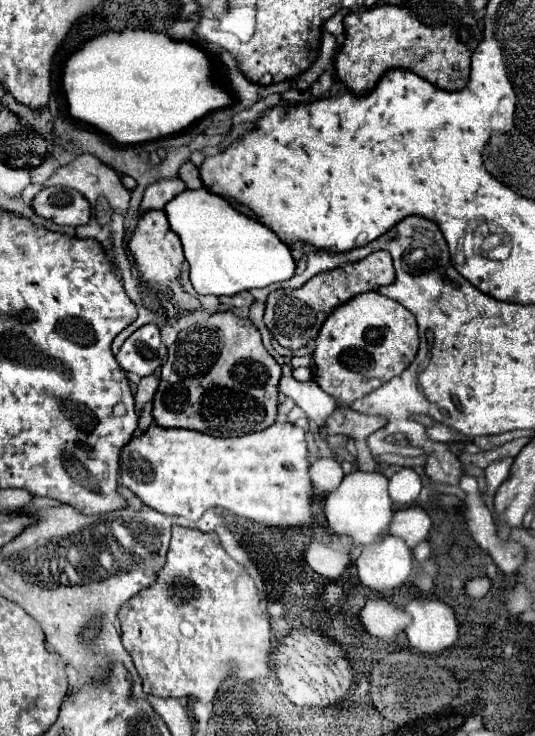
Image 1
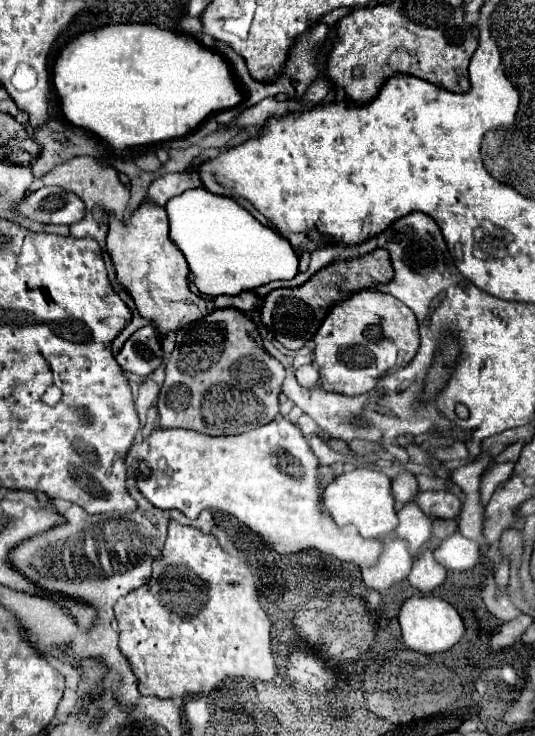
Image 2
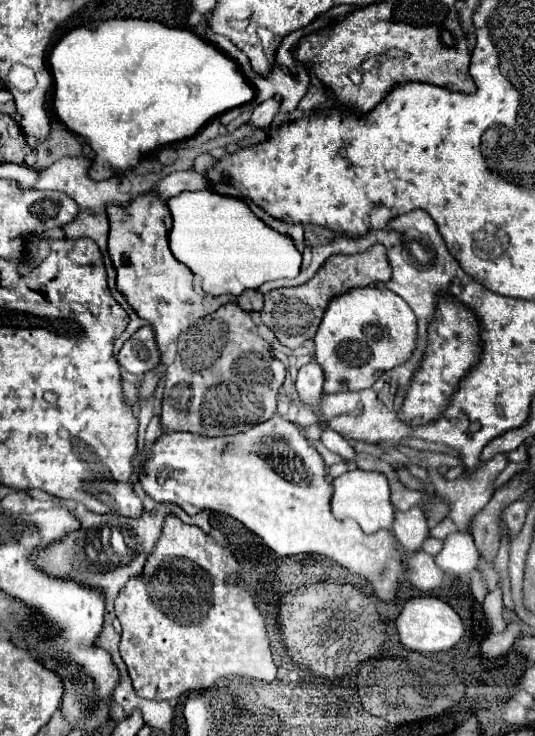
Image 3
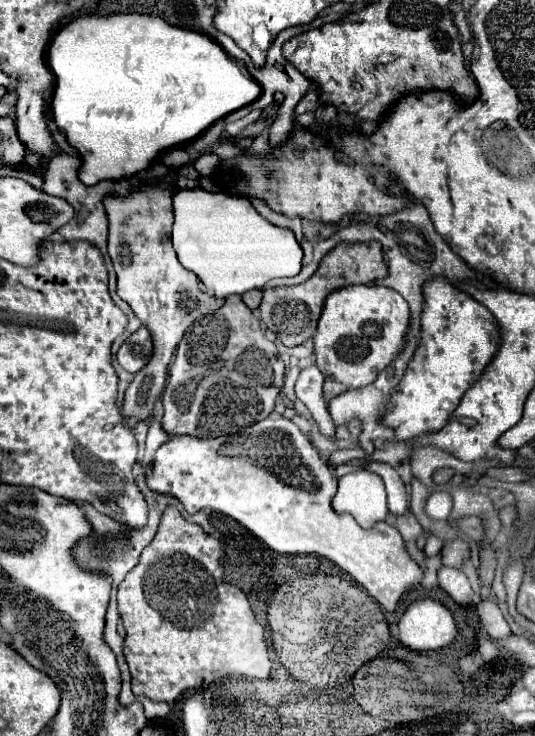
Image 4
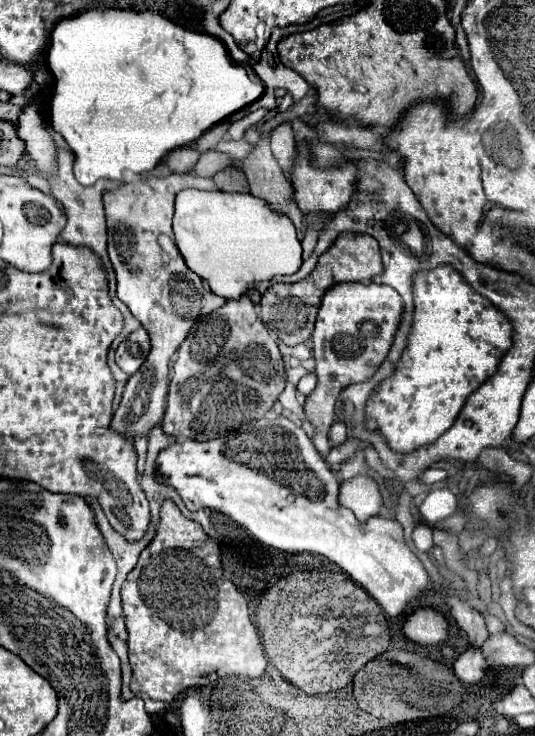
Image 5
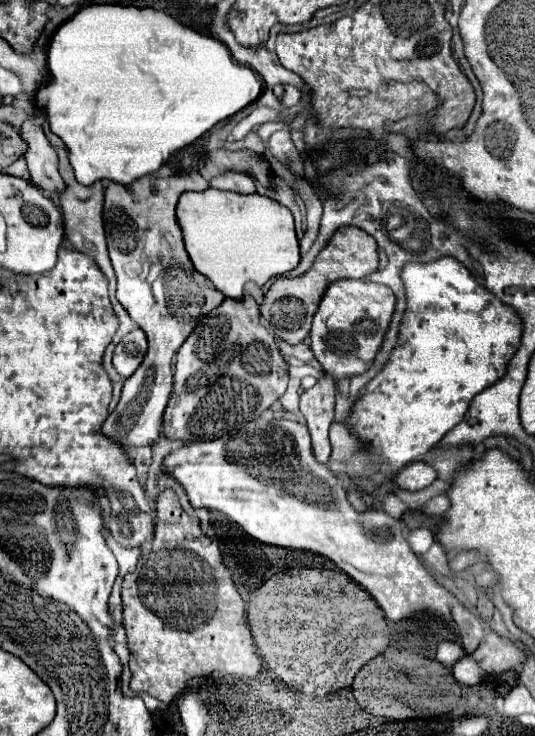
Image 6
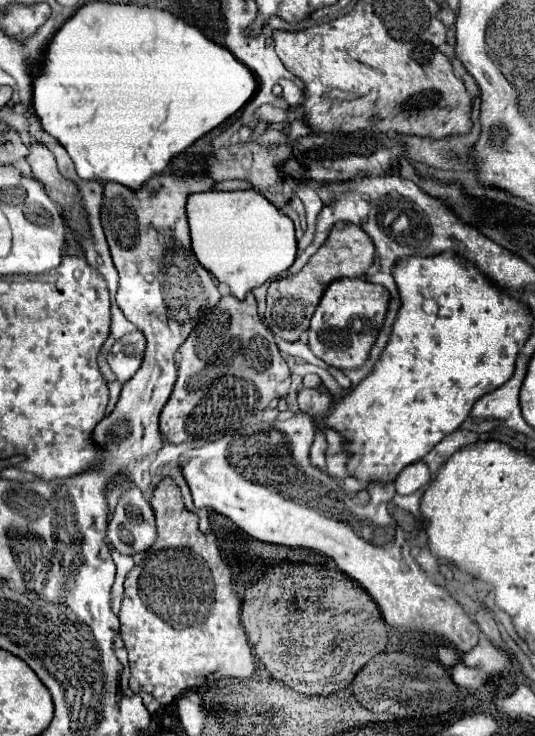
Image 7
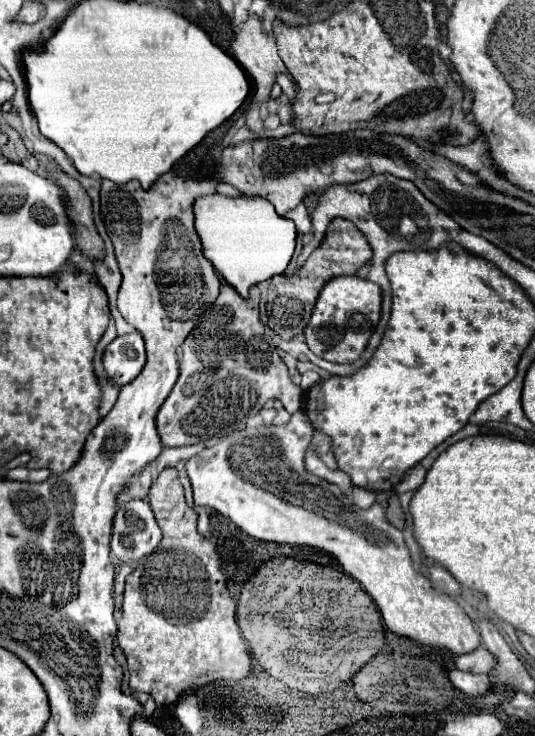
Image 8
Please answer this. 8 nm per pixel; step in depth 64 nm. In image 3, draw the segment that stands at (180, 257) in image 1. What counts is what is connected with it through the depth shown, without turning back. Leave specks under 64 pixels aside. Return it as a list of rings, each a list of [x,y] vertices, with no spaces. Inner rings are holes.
[[[154,192],[134,198],[128,206],[112,204],[106,208],[106,212],[110,218],[108,254],[118,272],[118,292],[136,310],[136,314],[142,320],[146,320],[156,332],[154,336],[160,356],[164,356],[166,348],[178,340],[184,328],[188,328],[194,320],[202,318],[208,310],[216,310],[228,300],[236,302],[247,312],[262,309],[264,296],[258,290],[247,290],[238,298],[232,296],[214,298],[196,294],[192,272],[188,272],[188,268],[174,258],[170,244],[166,242],[166,234],[172,228],[172,214],[168,210],[168,204]]]

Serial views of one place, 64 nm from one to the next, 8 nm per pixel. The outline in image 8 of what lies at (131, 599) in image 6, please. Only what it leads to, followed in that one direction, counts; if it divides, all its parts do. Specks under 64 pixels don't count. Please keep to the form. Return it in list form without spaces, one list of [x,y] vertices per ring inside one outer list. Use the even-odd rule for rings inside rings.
[[[164,468],[160,472],[160,476],[154,480],[152,488],[150,488],[150,494],[148,494],[148,500],[150,500],[150,506],[156,514],[156,520],[158,520],[158,526],[162,528],[162,542],[160,546],[156,548],[156,552],[148,558],[148,560],[140,560],[134,568],[134,572],[126,578],[126,592],[124,592],[124,604],[122,604],[122,618],[118,620],[118,644],[128,660],[128,670],[130,670],[130,688],[134,692],[146,692],[154,698],[154,702],[158,706],[162,704],[174,704],[178,700],[178,696],[188,690],[188,688],[196,688],[196,686],[204,686],[208,682],[214,682],[214,680],[242,680],[250,674],[250,654],[248,654],[248,648],[240,636],[240,628],[236,624],[236,604],[232,602],[228,590],[226,590],[226,582],[224,582],[224,574],[222,574],[222,568],[220,568],[220,558],[216,554],[216,548],[204,540],[198,532],[196,532],[196,520],[198,520],[198,514],[188,508],[186,500],[184,500],[184,488],[178,480],[178,470],[176,468]]]

